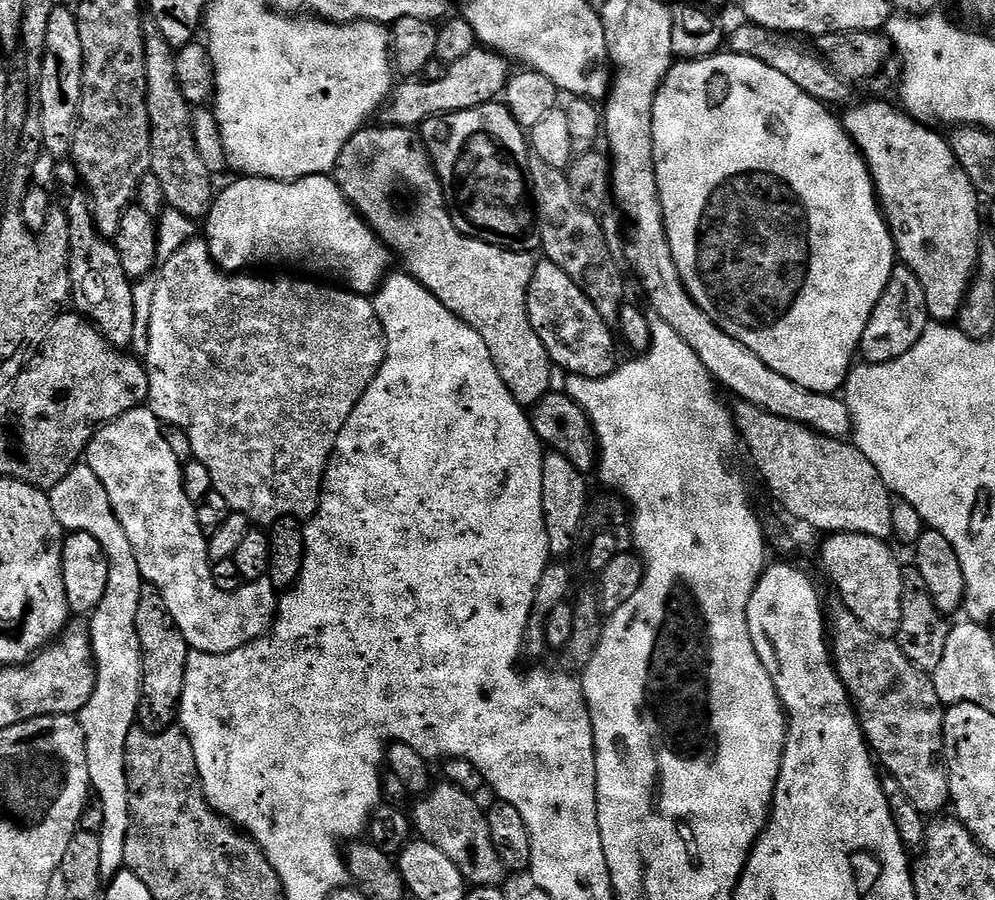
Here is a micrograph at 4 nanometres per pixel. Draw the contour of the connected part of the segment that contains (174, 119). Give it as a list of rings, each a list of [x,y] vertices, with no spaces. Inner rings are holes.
[[[155,20],[143,21],[144,49],[146,50],[146,106],[148,107],[148,126],[152,132],[150,158],[152,176],[160,183],[160,192],[169,209],[181,212],[196,222],[207,217],[212,208],[214,187],[208,164],[196,153],[196,136],[192,133],[190,106],[182,98],[176,73],[174,49],[158,30]]]

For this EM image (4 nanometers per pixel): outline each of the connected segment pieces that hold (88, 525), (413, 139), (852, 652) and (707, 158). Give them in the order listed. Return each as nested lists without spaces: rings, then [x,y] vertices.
[[[86,462],[77,463],[76,467],[70,470],[70,474],[66,474],[66,478],[62,478],[62,482],[58,482],[58,486],[50,489],[48,501],[54,510],[54,518],[58,518],[61,528],[68,532],[85,532],[98,538],[108,559],[106,594],[90,616],[96,685],[86,706],[78,713],[78,719],[86,742],[90,788],[95,799],[96,796],[100,799],[100,812],[104,815],[100,820],[100,828],[98,827],[101,850],[100,874],[101,877],[111,878],[124,868],[124,847],[128,833],[128,783],[124,769],[124,751],[126,750],[126,738],[137,723],[136,710],[140,707],[140,683],[144,677],[144,659],[140,656],[140,639],[136,633],[136,614],[142,595],[142,581],[138,562],[134,558],[134,550],[130,546],[130,538],[126,538],[126,530],[122,530],[122,526],[118,522],[118,518],[110,506],[110,498],[106,494],[106,490],[102,486],[102,482],[98,482],[98,474],[94,474],[94,470],[90,470],[90,466]]]
[[[372,127],[361,129],[348,140],[333,168],[333,179],[376,235],[395,255],[397,253],[401,256],[405,266],[403,269],[478,333],[486,343],[495,369],[511,396],[523,408],[535,407],[537,401],[551,389],[550,378],[554,373],[552,360],[546,354],[546,346],[542,346],[529,322],[528,288],[536,265],[535,259],[532,260],[529,253],[495,247],[458,232],[453,226],[452,217],[447,215],[444,190],[423,141],[411,129]]]
[[[839,602],[833,603],[827,613],[826,620],[830,625],[830,651],[832,659],[836,666],[836,673],[840,675],[840,681],[844,684],[845,690],[848,692],[848,698],[853,708],[856,710],[856,718],[860,721],[860,729],[864,731],[864,738],[868,741],[868,747],[874,753],[875,759],[882,765],[883,771],[887,775],[897,780],[902,788],[902,792],[906,794],[906,798],[917,808],[925,817],[932,818],[945,807],[950,804],[950,782],[948,781],[948,765],[944,763],[944,714],[946,705],[938,698],[938,690],[934,686],[932,676],[924,672],[919,666],[915,665],[899,648],[895,639],[887,636],[879,636],[870,630],[866,630],[866,626],[862,626],[862,622],[858,622],[858,618],[854,618],[854,614],[850,614],[850,610],[845,604]]]
[[[724,50],[701,60],[681,60],[668,69],[652,102],[652,153],[670,254],[692,301],[720,329],[730,334],[730,338],[742,342],[746,350],[758,354],[758,358],[762,358],[770,370],[782,374],[782,378],[790,378],[790,382],[811,392],[836,394],[848,379],[854,364],[852,355],[857,355],[860,339],[870,322],[870,314],[890,282],[898,257],[892,230],[878,203],[876,185],[868,173],[868,165],[844,131],[843,123],[828,112],[831,112],[829,105],[810,98],[810,94],[798,90],[786,74],[778,74],[778,70],[766,66],[766,62],[758,58]]]

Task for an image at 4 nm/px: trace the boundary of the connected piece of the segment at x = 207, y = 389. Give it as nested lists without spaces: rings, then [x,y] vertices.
[[[193,238],[169,258],[163,261],[160,281],[155,281],[152,290],[152,305],[148,319],[148,353],[142,356],[148,369],[147,407],[160,419],[161,425],[182,430],[192,447],[192,456],[210,472],[213,489],[226,498],[229,509],[244,515],[253,525],[271,526],[277,520],[295,518],[307,521],[320,504],[320,494],[324,483],[324,471],[332,456],[338,434],[350,418],[354,406],[362,398],[370,382],[384,361],[384,331],[376,313],[376,305],[367,295],[350,292],[343,287],[323,288],[312,280],[291,280],[280,276],[277,280],[267,280],[256,274],[229,274],[220,271],[212,260],[207,243]]]

